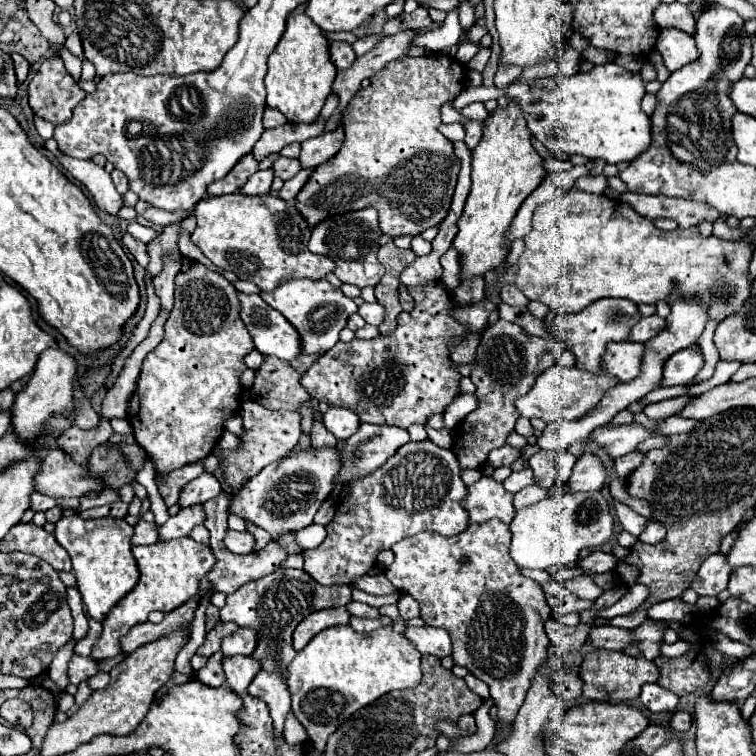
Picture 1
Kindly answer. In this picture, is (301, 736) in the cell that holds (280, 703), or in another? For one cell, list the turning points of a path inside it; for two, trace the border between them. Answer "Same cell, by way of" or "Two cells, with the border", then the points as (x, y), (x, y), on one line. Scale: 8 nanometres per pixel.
Two cells, with the border (284, 740), (283, 736), (285, 733), (286, 717), (292, 712)

